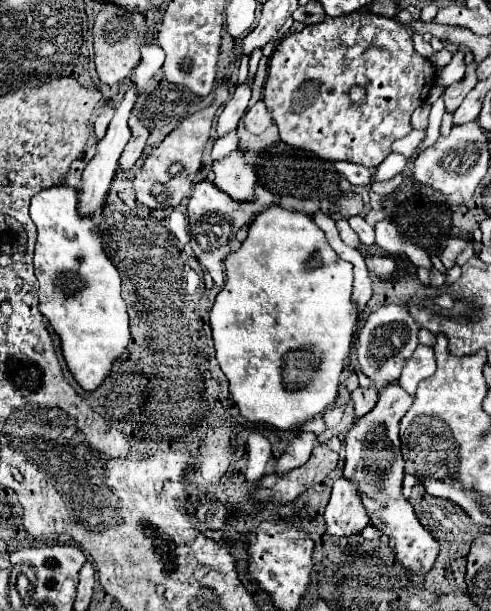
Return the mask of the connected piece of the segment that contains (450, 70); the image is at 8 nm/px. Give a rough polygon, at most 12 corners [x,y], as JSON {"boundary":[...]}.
{"boundary":[[463,52],[437,70],[437,86],[447,88],[465,74]]}

